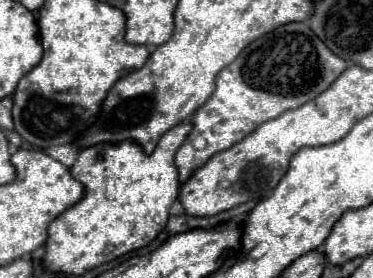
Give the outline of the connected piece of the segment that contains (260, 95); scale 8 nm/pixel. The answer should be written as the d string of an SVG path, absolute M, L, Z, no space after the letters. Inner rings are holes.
M289 22L273 32L251 42L227 68L217 74L215 92L211 98L191 116L193 134L203 134L207 148L195 150L185 142L177 154L175 164L179 178L185 182L193 170L203 166L213 154L231 148L253 132L259 124L277 118L279 114L299 108L313 100L347 68L347 62L335 56L327 46L311 32L307 22Z

